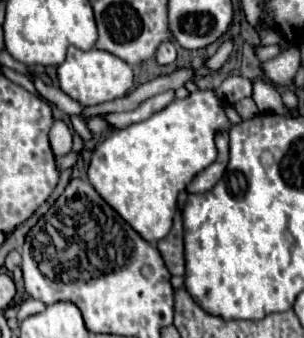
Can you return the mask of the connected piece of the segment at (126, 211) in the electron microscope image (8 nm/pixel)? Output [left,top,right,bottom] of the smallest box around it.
[89,90,231,244]

